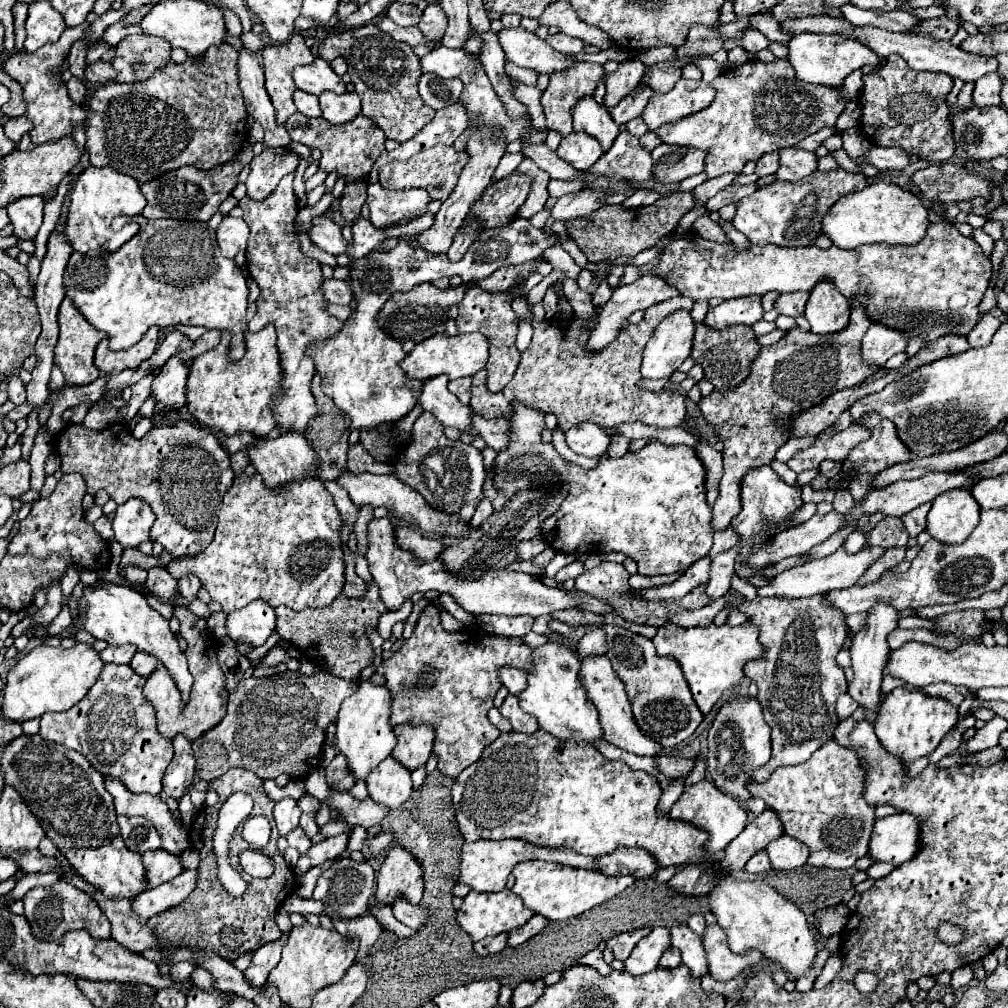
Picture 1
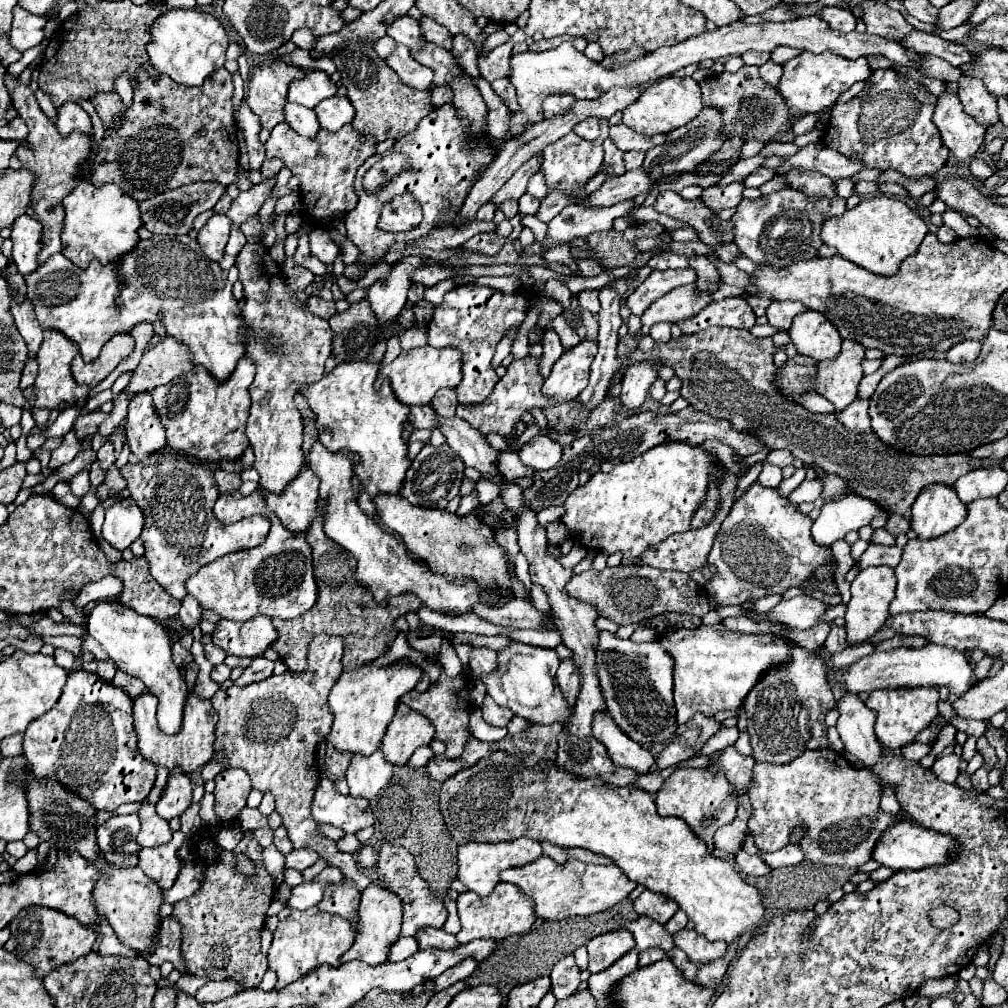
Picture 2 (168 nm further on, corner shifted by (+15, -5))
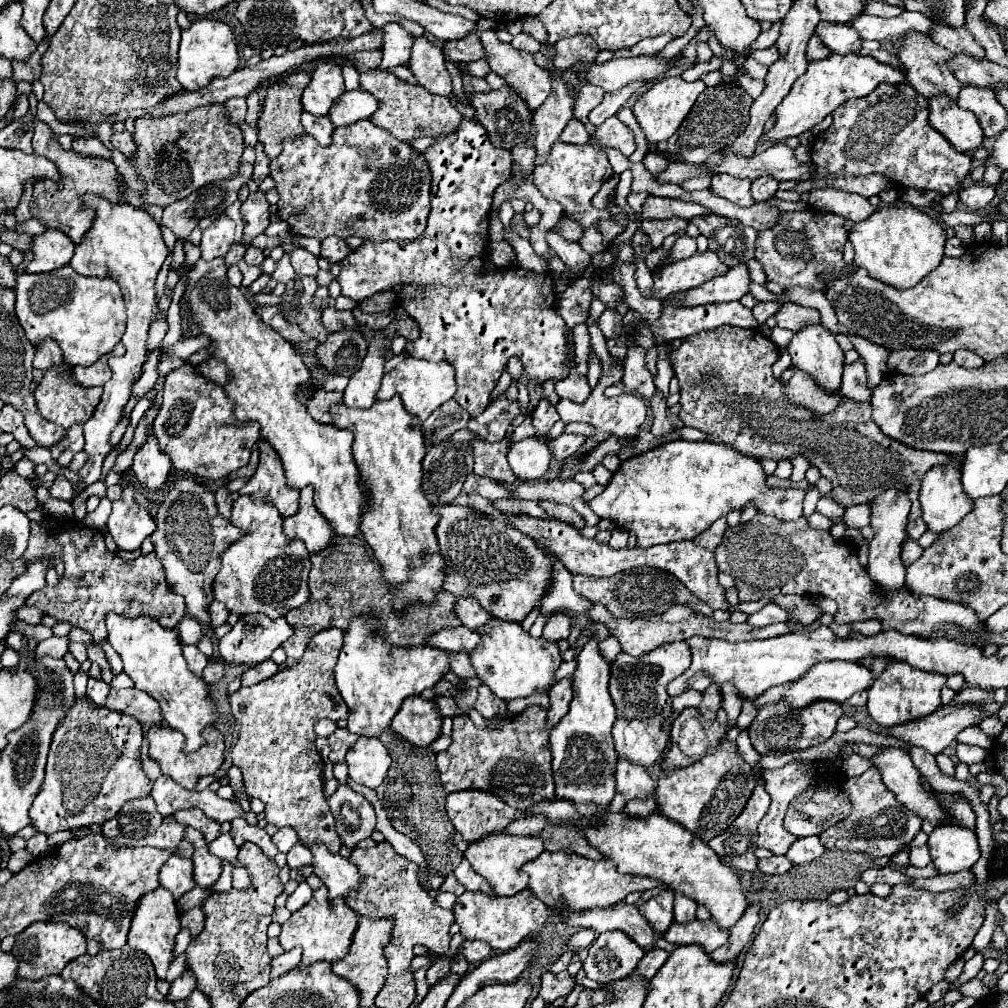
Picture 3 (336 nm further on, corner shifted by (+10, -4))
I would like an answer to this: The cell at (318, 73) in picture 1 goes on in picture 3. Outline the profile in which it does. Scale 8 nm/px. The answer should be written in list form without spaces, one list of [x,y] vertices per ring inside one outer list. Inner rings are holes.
[[[322,61],[312,73],[312,81],[304,89],[302,105],[312,115],[328,115],[330,105],[344,93],[342,69],[334,61]]]

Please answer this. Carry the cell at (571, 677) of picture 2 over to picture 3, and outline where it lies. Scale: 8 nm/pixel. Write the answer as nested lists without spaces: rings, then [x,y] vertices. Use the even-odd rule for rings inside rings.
[[[568,677],[560,679],[548,695],[550,695],[548,719],[550,719],[550,727],[554,727],[568,713],[568,707],[572,701],[572,679],[568,679]]]

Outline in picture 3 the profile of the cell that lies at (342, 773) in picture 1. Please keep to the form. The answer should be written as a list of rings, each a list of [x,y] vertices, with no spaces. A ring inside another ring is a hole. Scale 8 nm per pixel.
[[[336,729],[336,733],[332,733],[330,737],[328,737],[328,741],[330,741],[330,761],[332,763],[344,763],[346,759],[346,753],[348,753],[348,749],[356,743],[356,739],[358,739],[358,735],[354,735],[354,733],[350,733],[350,731],[346,731],[346,729]]]

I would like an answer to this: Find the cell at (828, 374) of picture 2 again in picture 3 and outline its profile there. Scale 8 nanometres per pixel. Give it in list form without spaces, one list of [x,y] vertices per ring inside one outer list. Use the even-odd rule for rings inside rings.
[[[798,369],[794,371],[794,377],[786,383],[786,395],[790,397],[790,401],[816,413],[832,413],[844,399],[840,389],[826,391],[816,383],[816,379]]]

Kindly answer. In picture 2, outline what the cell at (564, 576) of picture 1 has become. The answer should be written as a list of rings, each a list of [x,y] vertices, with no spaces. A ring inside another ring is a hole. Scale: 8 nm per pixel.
[[[531,586],[531,600],[533,600],[533,606],[539,610],[539,612],[549,612],[549,602],[547,602],[547,598],[545,598],[545,592],[543,592],[543,588],[539,588],[539,586]]]

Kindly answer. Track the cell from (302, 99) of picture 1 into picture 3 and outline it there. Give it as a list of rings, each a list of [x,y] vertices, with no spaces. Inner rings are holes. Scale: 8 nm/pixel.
[[[302,111],[302,125],[304,125],[304,131],[312,135],[320,145],[324,147],[330,145],[330,135],[334,127],[328,117],[318,117],[318,115],[310,115],[308,111]]]

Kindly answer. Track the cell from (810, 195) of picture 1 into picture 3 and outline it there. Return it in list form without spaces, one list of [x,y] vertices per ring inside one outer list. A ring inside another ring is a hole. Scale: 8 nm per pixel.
[[[808,207],[800,211],[780,213],[776,225],[772,225],[766,231],[758,231],[754,257],[762,263],[766,277],[778,283],[780,287],[802,285],[812,289],[824,289],[822,279],[818,279],[824,271],[848,269],[848,265],[842,259],[842,249],[846,241],[848,231],[844,229],[844,217]]]

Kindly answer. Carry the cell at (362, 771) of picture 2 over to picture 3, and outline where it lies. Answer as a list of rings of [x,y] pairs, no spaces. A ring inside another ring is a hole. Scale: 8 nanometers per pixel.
[[[360,737],[348,751],[346,763],[352,781],[376,789],[386,779],[392,757],[380,739]]]

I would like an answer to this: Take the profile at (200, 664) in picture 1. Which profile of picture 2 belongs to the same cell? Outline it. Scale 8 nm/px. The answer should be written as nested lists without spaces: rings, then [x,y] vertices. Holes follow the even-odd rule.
[[[149,692],[141,694],[133,702],[133,718],[135,718],[135,732],[139,736],[139,750],[145,756],[145,760],[151,760],[157,766],[165,766],[167,770],[181,770],[183,774],[191,774],[203,764],[207,764],[213,758],[213,742],[215,742],[215,726],[217,726],[217,712],[213,710],[209,700],[199,700],[195,694],[189,694],[187,706],[185,706],[185,718],[183,718],[183,730],[179,734],[165,734],[157,728],[157,698]]]

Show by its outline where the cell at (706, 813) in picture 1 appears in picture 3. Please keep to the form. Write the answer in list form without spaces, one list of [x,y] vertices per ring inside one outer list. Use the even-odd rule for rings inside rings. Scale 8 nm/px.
[[[722,741],[714,755],[702,757],[698,763],[660,775],[658,779],[658,811],[684,825],[688,831],[698,835],[702,841],[718,837],[730,827],[730,823],[742,813],[746,801],[752,795],[754,779],[750,765],[742,759],[734,741]]]

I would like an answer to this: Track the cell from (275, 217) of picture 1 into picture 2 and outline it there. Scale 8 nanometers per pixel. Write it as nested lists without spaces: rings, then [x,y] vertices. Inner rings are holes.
[[[251,216],[243,226],[247,246],[237,256],[239,280],[245,288],[243,322],[249,328],[247,334],[247,356],[255,364],[255,380],[251,392],[251,416],[247,420],[247,438],[255,452],[253,468],[259,472],[259,486],[271,494],[281,494],[289,482],[295,480],[303,466],[303,424],[301,414],[295,408],[295,394],[305,384],[321,380],[325,360],[331,356],[333,332],[325,320],[313,316],[307,310],[307,294],[295,294],[285,282],[281,266],[269,256],[261,244],[259,216]],[[279,336],[281,348],[271,352],[269,338]]]

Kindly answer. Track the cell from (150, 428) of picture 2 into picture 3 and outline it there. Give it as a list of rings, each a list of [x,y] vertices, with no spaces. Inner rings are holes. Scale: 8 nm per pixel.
[[[152,425],[146,427],[146,441],[134,455],[132,471],[146,489],[160,489],[164,487],[170,469],[172,469],[172,461],[164,451],[160,451],[158,439],[154,435],[154,427]]]

